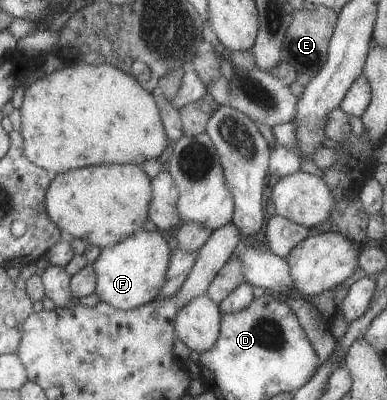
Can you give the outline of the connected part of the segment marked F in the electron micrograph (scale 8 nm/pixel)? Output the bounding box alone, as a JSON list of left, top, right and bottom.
[92,228,172,311]

